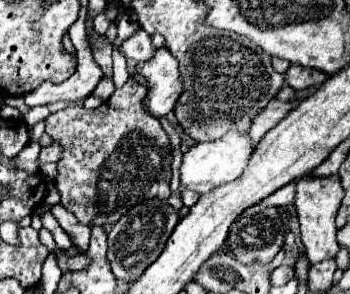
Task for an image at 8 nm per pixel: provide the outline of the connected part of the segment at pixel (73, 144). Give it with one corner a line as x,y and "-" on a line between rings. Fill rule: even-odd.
129,77
127,83
123,87
117,87
109,101
105,101
101,107
85,109
79,105
69,105
67,109
57,111
45,119
45,133
63,145
63,155
57,163
57,189
61,193
61,203
83,225
113,225
135,203
139,203
139,199
147,199
151,195
163,195
165,199
169,197
171,173
167,171
171,171
171,151
165,149
165,131
159,127
159,121
145,113
139,105
139,99
143,99
145,93
147,89
139,85
133,77

